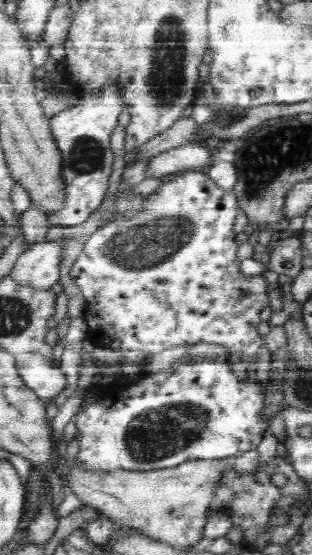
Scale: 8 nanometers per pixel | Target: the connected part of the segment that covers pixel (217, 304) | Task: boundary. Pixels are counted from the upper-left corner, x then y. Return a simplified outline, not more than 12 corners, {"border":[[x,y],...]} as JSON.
{"border":[[166,175],[70,270],[89,340],[252,362],[272,277],[238,270],[238,203]]}

